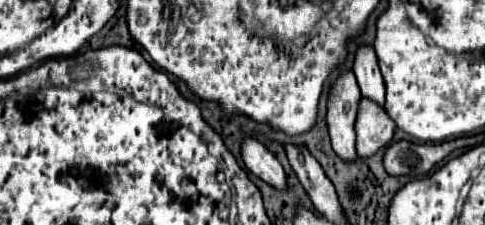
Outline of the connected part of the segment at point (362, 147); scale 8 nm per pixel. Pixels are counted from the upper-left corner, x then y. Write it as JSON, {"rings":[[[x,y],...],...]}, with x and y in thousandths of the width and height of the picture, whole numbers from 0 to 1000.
{"rings":[[[744,440],[740,458],[740,529],[732,547],[736,582],[736,680],[740,698],[769,698],[777,671],[806,644],[814,600],[814,547],[794,502],[790,476],[765,458],[761,440]]]}

